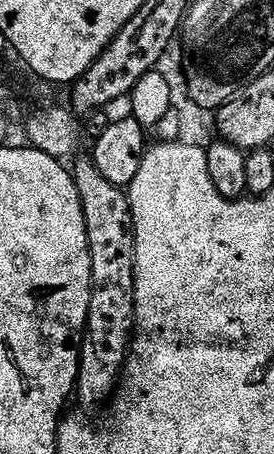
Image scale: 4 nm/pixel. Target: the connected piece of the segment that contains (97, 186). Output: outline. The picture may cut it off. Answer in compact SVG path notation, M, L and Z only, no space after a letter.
M89 158L73 166L73 177L88 220L87 235L91 242L94 279L99 283L98 291L102 294L134 294L139 286L135 272L139 249L128 193L122 187L105 180L94 161Z

